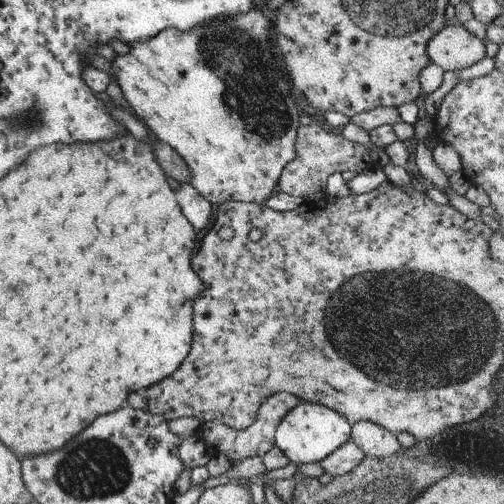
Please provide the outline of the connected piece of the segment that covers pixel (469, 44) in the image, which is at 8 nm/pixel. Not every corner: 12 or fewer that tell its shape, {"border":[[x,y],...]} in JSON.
{"border":[[446,26],[425,46],[441,70],[463,70],[485,56],[461,26]]}

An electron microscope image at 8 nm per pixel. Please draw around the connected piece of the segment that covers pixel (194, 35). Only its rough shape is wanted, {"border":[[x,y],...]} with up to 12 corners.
{"border":[[272,22],[165,28],[109,61],[209,204],[257,203],[299,116]]}

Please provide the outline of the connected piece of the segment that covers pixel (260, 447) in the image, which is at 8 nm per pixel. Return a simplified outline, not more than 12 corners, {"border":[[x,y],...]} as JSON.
{"border":[[272,394],[253,422],[235,430],[219,421],[200,425],[211,452],[231,464],[263,458],[277,425],[301,401]]}

